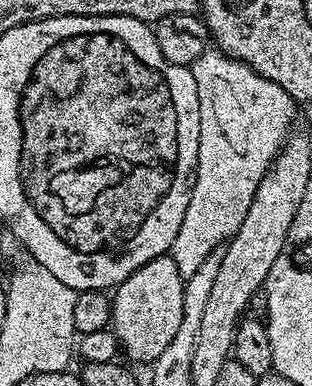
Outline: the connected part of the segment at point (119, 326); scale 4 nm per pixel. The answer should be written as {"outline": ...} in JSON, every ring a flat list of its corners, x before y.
{"outline":[[167,254,159,255,154,261,142,265,115,288,111,296,111,326,119,346,128,350,130,358,153,361,173,340,182,322,184,281,182,273,178,273,178,265,171,254]]}

